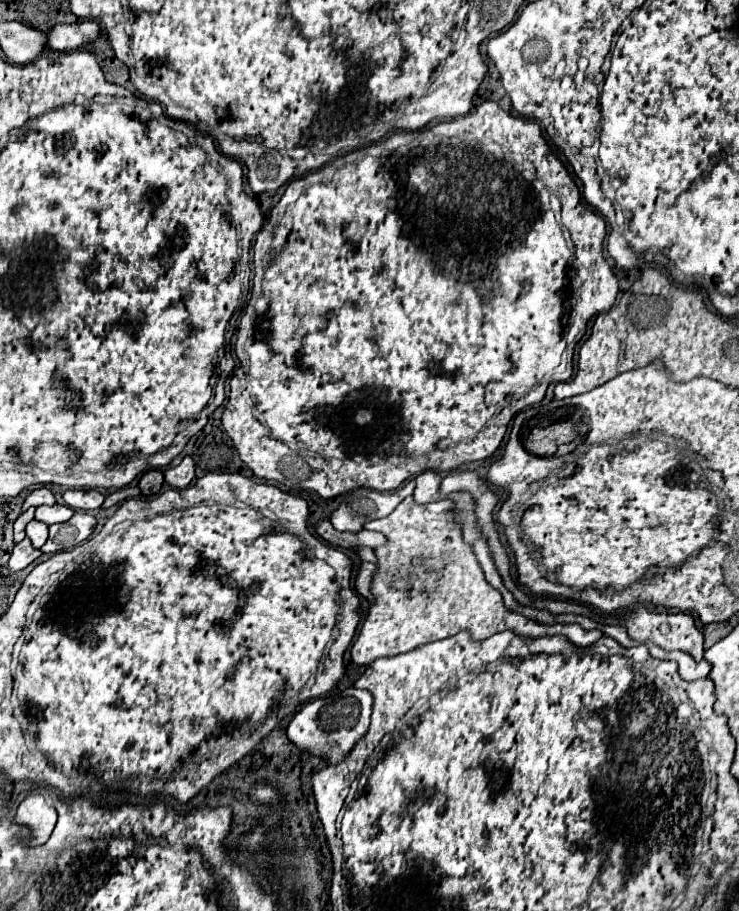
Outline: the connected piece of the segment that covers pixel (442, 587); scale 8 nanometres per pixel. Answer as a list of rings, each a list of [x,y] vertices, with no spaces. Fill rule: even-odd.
[[[408,496],[390,516],[374,520],[378,532],[388,538],[388,544],[374,550],[380,560],[380,570],[372,584],[376,604],[370,606],[360,634],[352,644],[354,664],[368,666],[376,658],[398,656],[416,646],[454,636],[458,632],[468,632],[474,640],[490,638],[502,630],[514,630],[514,634],[522,634],[522,638],[560,634],[580,648],[592,646],[602,638],[600,630],[582,630],[578,624],[542,626],[516,612],[504,610],[500,592],[484,580],[472,548],[462,542],[462,534],[452,522],[452,510],[450,526],[446,526],[446,522],[422,522],[422,518],[414,514],[414,506],[418,504]],[[386,578],[392,580],[392,584],[388,584]],[[398,584],[404,584],[404,588]]]

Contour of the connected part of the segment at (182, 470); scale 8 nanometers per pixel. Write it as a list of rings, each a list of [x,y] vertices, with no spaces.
[[[186,456],[176,468],[168,468],[164,472],[164,480],[172,486],[172,488],[186,488],[194,478],[194,460],[190,456]]]

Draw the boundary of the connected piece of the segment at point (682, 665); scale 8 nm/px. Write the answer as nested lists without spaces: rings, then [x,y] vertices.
[[[650,640],[644,642],[644,644],[648,644],[648,650],[650,650],[650,654],[652,654],[654,658],[658,658],[658,660],[674,660],[674,662],[678,664],[678,668],[680,668],[680,676],[682,676],[684,680],[688,680],[688,682],[702,680],[702,678],[706,678],[706,676],[710,674],[710,664],[708,664],[706,660],[696,662],[696,660],[694,660],[690,654],[686,654],[686,652],[666,652],[666,650],[654,646]]]

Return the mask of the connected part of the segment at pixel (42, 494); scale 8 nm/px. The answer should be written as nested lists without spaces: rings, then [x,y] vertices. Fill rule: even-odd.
[[[36,488],[36,490],[32,490],[28,494],[28,498],[24,500],[22,510],[28,510],[30,506],[42,506],[42,504],[46,504],[46,506],[54,506],[56,504],[56,498],[54,498],[54,494],[48,488]]]

